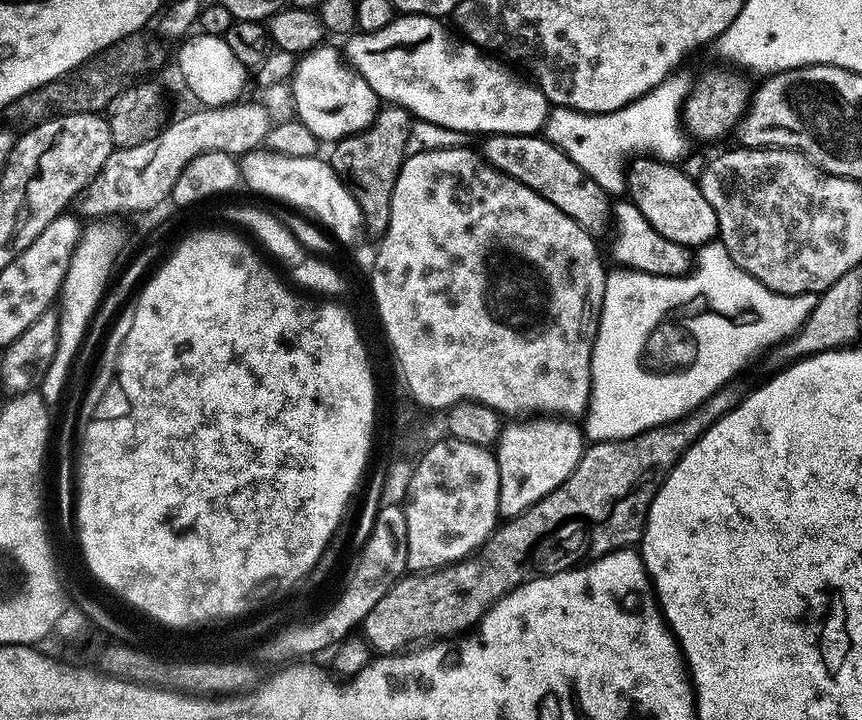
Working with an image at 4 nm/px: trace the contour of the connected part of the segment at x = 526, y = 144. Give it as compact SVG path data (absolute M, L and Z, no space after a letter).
M494 133L485 135L484 145L478 151L490 166L494 166L502 174L522 182L522 186L530 186L534 194L542 194L546 202L558 206L562 214L574 218L578 226L582 226L587 232L600 234L609 225L610 196L571 160L569 156L558 146L554 146L543 135L535 134L506 134Z

